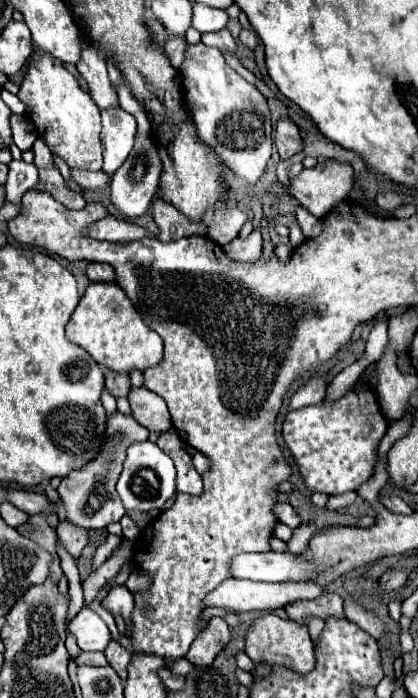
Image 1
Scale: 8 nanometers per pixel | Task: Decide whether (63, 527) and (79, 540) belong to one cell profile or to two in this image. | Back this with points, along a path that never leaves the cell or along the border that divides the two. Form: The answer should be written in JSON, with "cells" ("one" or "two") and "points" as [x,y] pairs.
{"cells":"one","points":[[81,537]]}

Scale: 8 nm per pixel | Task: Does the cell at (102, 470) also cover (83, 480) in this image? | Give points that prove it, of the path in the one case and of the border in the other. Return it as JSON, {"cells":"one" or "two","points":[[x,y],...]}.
{"cells":"one","points":[[90,471]]}

